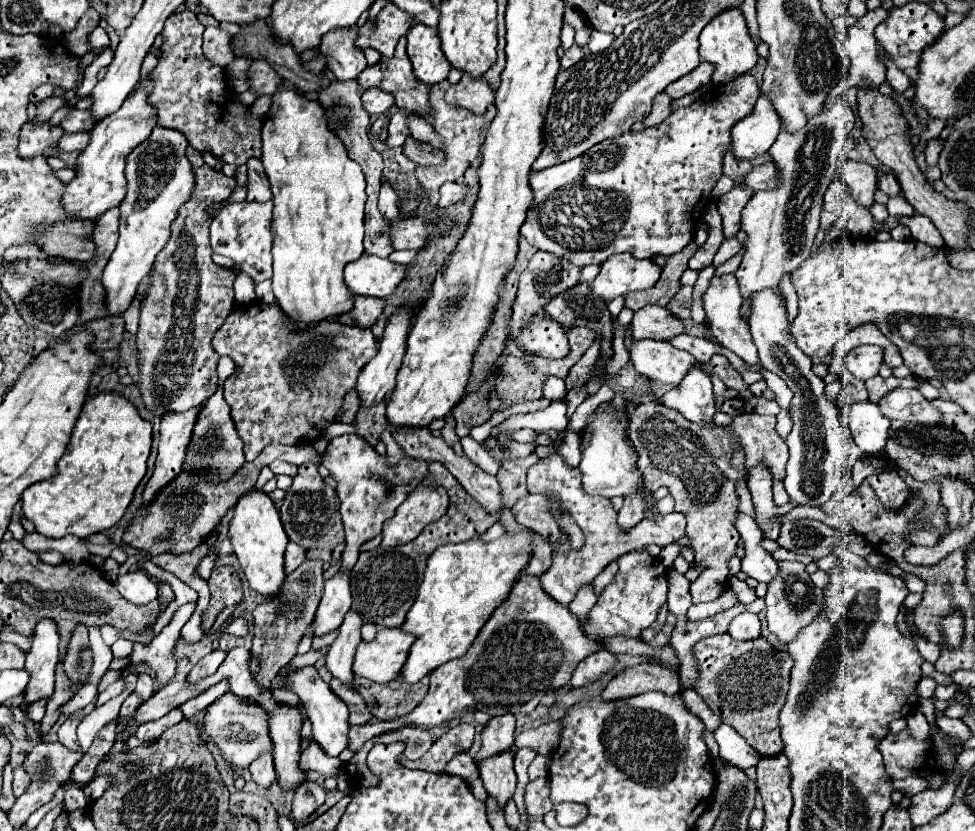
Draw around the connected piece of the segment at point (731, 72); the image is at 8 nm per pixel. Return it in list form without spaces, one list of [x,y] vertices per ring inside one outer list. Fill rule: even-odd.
[[[727,8],[727,10],[719,12],[703,28],[703,32],[699,36],[699,42],[701,42],[701,46],[699,46],[701,60],[715,64],[715,74],[713,74],[715,84],[725,84],[727,80],[733,80],[735,76],[741,76],[741,74],[749,72],[755,66],[757,58],[759,58],[757,46],[749,36],[745,16],[743,16],[743,12],[739,8]]]

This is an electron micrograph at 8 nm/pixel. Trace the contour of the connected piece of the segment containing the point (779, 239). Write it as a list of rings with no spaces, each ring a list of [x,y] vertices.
[[[845,98],[827,100],[823,112],[819,116],[811,118],[803,130],[799,130],[797,134],[789,134],[789,132],[781,130],[775,144],[769,148],[769,154],[773,156],[775,164],[779,166],[779,176],[781,176],[783,184],[775,190],[769,190],[769,192],[755,192],[753,198],[743,208],[741,228],[747,232],[747,248],[745,248],[739,270],[735,272],[737,282],[741,286],[741,294],[743,294],[743,306],[741,306],[743,318],[749,316],[749,296],[753,292],[763,290],[763,288],[779,288],[777,286],[779,278],[785,272],[793,272],[813,252],[813,238],[819,230],[823,194],[831,182],[833,172],[837,170],[835,162],[843,152],[849,132],[853,130],[853,122],[855,122],[855,116],[853,116],[849,104],[845,102]]]

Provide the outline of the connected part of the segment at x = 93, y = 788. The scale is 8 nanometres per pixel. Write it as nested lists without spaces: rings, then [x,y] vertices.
[[[103,774],[103,776],[97,776],[93,782],[89,782],[83,790],[85,790],[85,794],[87,794],[87,800],[95,800],[95,798],[99,798],[111,784],[115,782],[115,776],[111,776],[111,774]]]

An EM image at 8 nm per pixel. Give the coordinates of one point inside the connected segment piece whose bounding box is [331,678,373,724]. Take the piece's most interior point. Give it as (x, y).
(358, 714)

